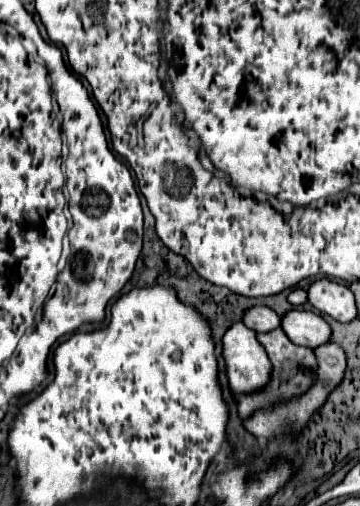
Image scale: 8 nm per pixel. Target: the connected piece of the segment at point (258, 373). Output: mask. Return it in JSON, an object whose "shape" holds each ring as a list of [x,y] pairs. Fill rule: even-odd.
{"shape":[[[235,323],[223,337],[223,357],[229,385],[235,393],[261,391],[271,379],[271,361],[257,341],[257,333]]]}

